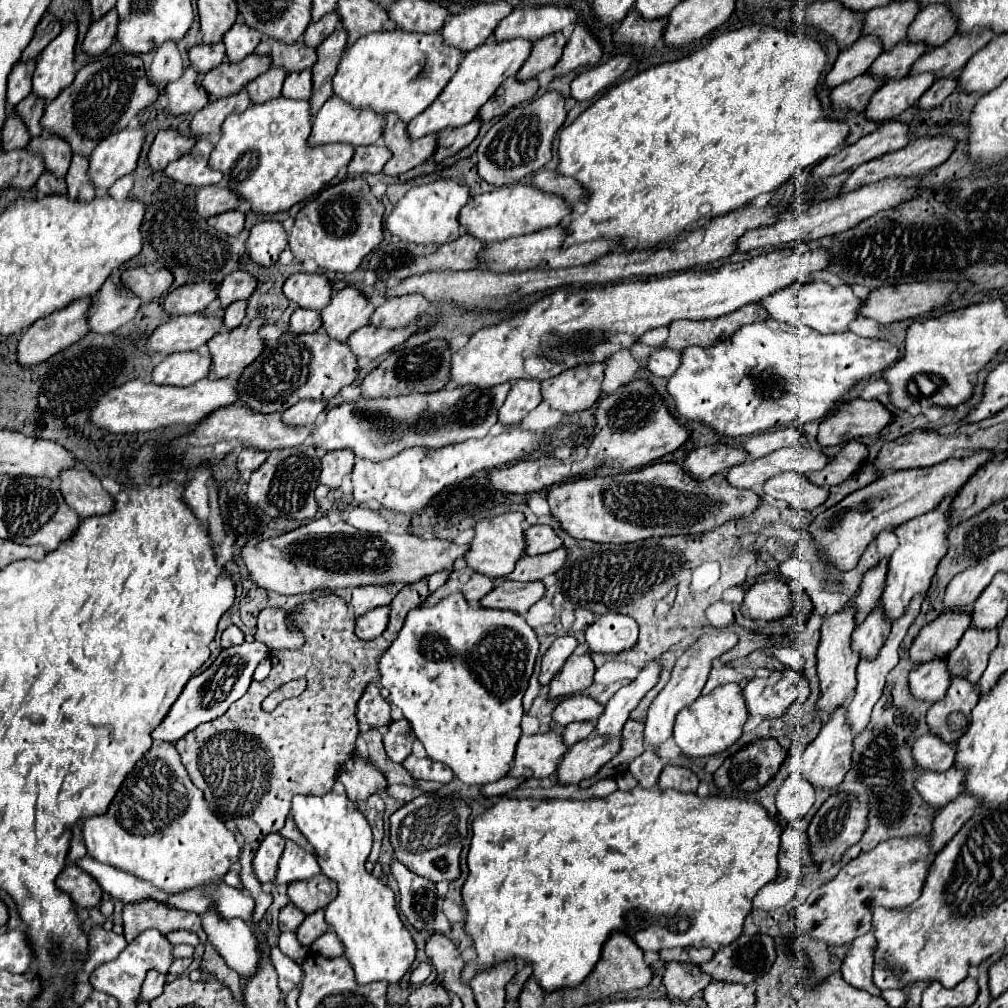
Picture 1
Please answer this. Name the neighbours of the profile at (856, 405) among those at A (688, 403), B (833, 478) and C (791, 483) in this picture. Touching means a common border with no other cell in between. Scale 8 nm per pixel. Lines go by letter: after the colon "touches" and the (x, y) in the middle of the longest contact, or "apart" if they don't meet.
A: touches (831, 411)
B: touches (853, 439)
C: apart

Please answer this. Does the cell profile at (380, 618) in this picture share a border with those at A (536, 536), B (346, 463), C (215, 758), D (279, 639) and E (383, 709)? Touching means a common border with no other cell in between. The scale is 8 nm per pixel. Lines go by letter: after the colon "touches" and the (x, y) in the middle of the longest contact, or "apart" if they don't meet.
A: apart
B: apart
C: touches (373, 637)
D: apart
E: apart

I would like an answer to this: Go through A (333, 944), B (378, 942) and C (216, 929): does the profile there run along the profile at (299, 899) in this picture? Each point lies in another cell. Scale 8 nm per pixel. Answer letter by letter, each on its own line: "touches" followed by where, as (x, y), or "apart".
A: apart
B: touches (333, 882)
C: apart

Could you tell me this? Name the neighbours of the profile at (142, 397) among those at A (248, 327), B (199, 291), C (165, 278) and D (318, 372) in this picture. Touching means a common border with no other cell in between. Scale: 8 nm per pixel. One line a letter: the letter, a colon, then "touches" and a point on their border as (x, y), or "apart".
A: touches (223, 377)
B: apart
C: apart
D: touches (237, 390)

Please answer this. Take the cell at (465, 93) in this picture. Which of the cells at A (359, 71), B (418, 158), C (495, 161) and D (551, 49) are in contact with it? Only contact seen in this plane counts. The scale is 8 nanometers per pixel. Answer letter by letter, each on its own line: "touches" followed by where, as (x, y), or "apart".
A: touches (440, 92)
B: touches (416, 138)
C: apart
D: touches (526, 60)

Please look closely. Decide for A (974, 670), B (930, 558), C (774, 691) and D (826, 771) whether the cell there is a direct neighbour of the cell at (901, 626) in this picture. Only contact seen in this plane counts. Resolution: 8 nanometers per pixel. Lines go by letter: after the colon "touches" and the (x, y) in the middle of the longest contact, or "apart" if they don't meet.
A: apart
B: touches (907, 606)
C: apart
D: touches (848, 720)

